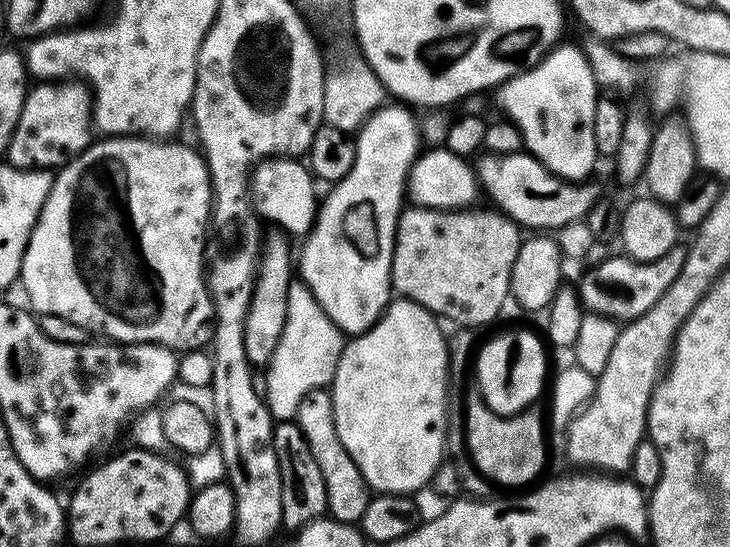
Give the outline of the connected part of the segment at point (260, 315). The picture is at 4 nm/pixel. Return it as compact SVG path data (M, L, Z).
M273 230L262 240L260 266L256 269L256 285L250 298L250 310L244 323L246 358L253 366L266 366L272 361L274 350L282 338L288 317L288 291L294 283L294 250L290 236L283 230Z

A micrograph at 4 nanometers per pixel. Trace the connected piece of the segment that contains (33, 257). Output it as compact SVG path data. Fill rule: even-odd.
M137 135L100 138L97 144L96 141L89 143L84 151L73 156L55 173L52 189L30 234L20 267L19 283L24 284L24 292L37 313L49 312L52 316L61 316L72 324L101 332L104 335L101 337L121 344L164 344L173 350L196 350L201 347L200 339L209 335L214 320L212 296L208 293L206 279L206 237L210 232L212 214L212 182L208 179L208 165L195 147L192 149L184 144L172 143L176 142L168 138Z

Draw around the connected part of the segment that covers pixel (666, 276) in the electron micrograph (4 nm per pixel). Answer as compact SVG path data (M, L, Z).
M675 246L667 250L656 261L636 261L627 254L609 255L601 264L595 265L592 273L578 284L580 303L589 313L606 316L617 322L637 320L650 306L674 286L674 278L682 274L682 266L686 262L687 247Z

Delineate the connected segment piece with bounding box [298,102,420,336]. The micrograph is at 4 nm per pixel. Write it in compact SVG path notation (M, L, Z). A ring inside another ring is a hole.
M390 102L371 113L358 128L352 168L346 176L333 183L325 200L323 197L317 209L316 224L305 237L302 252L298 254L301 281L331 322L350 336L360 335L372 327L392 298L392 260L397 222L406 200L409 170L420 152L420 126L410 111L405 105Z

